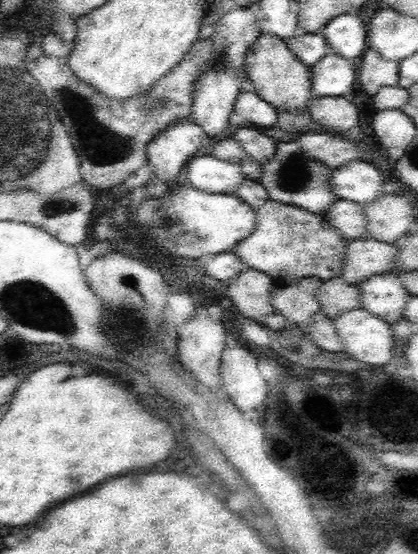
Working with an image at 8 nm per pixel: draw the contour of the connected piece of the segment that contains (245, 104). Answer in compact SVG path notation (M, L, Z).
M249 89L241 91L233 115L243 119L243 129L271 129L279 121L279 111Z

